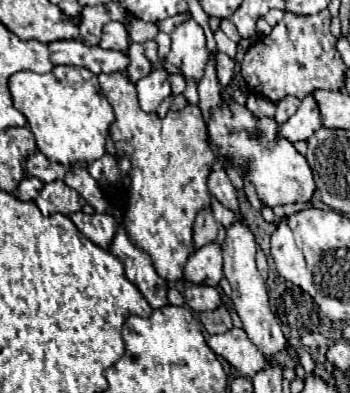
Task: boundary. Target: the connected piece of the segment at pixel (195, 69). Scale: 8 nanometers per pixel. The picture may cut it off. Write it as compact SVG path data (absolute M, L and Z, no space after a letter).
M191 16L171 32L171 52L167 60L179 66L185 76L191 76L197 82L203 78L209 52L205 46L203 28Z

